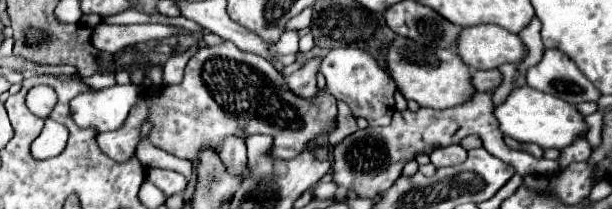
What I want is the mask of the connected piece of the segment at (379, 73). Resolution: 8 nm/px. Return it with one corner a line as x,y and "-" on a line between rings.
354,47
334,49
322,59
320,69
326,77
326,91
332,93
338,101
348,103
354,117
364,117
372,127
382,127
392,121
396,87
394,81
386,75
386,71
376,63
372,55

